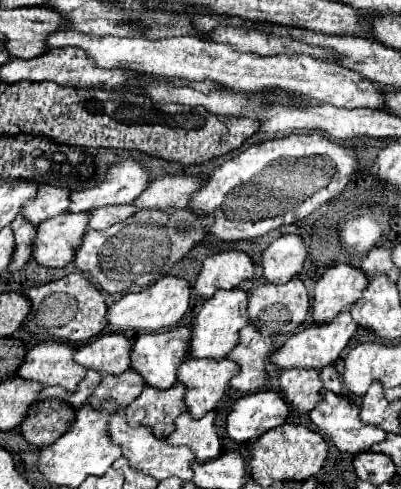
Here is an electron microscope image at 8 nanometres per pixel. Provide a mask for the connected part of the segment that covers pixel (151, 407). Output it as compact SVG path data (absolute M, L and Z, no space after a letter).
M145 386L141 396L127 406L127 414L133 414L137 408L143 408L145 418L141 424L151 428L155 438L167 438L173 432L173 420L185 412L185 406L181 402L183 394L185 390L181 390L181 386L171 386L167 390Z

